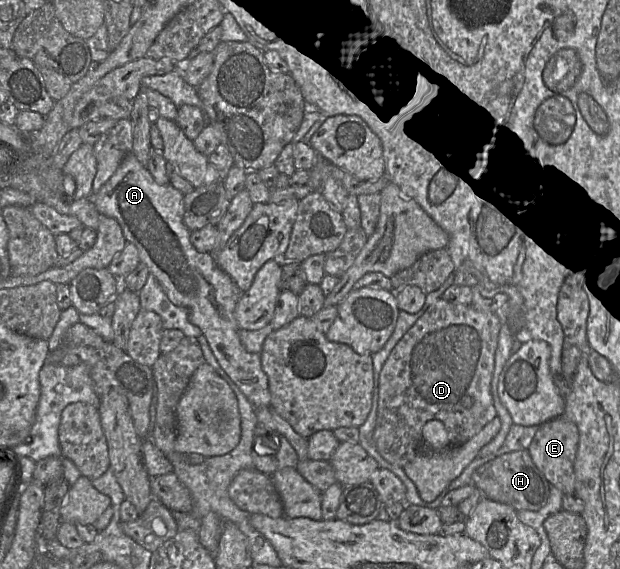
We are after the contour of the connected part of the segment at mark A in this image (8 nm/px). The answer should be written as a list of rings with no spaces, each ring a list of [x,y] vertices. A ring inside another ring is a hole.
[[[130,152],[124,157],[112,177],[97,193],[92,193],[89,199],[101,215],[111,217],[120,224],[126,241],[137,247],[140,262],[147,265],[169,300],[176,306],[187,309],[189,321],[201,329],[222,369],[254,408],[269,407],[271,394],[268,377],[262,369],[260,354],[248,352],[239,337],[240,328],[235,318],[235,308],[243,292],[219,267],[211,253],[198,252],[190,242],[191,231],[184,224],[184,194],[171,184],[156,183],[147,167],[144,167]]]

